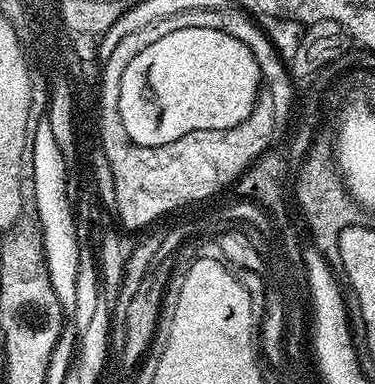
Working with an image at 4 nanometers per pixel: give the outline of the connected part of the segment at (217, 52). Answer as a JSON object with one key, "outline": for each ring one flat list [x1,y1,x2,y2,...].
{"outline":[[172,28,167,30,164,37,158,42,153,42,153,46,145,46,145,50,141,50,141,54,137,54,137,58,133,58,133,62,129,62,129,66,125,66,123,77,118,80,117,87,119,97,123,99,122,116,123,120,127,120,127,132,131,132,131,136,135,136,135,140,143,140,143,144,157,144,165,140,174,140,175,136,179,136,183,132,189,134,191,128,223,128,223,124,235,126,237,122,243,122,245,118,249,118,255,101,261,95,261,77,257,62,249,50,249,46,245,46,245,42,237,42,237,38,233,38,221,30,201,30,200,28,175,30]]}

